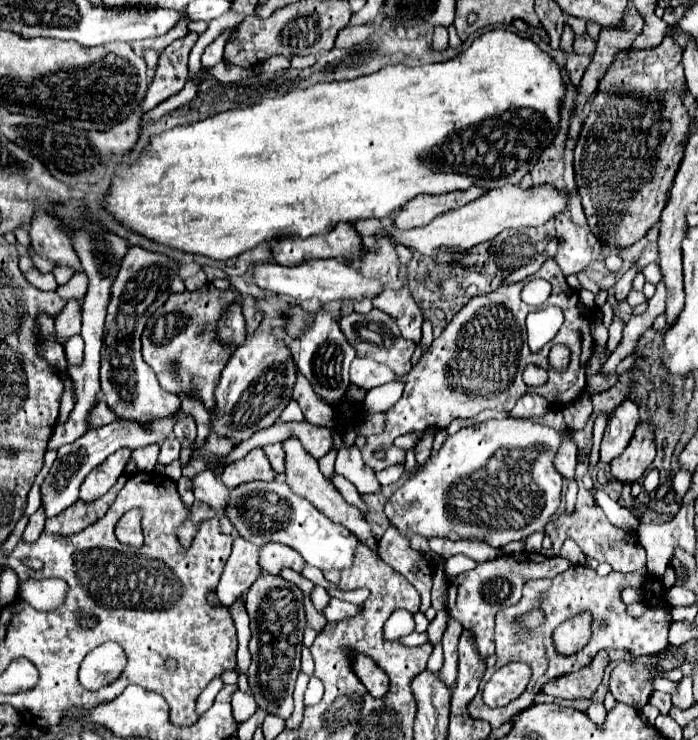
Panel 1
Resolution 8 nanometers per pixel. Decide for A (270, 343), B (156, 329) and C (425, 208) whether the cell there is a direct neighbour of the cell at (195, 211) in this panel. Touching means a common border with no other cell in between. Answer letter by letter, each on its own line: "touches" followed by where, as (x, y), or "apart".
A: apart
B: apart
C: touches (442, 194)

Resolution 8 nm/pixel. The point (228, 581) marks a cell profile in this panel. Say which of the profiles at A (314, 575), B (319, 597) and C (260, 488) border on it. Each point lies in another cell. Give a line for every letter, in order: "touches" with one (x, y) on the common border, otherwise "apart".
A: apart
B: apart
C: touches (247, 539)

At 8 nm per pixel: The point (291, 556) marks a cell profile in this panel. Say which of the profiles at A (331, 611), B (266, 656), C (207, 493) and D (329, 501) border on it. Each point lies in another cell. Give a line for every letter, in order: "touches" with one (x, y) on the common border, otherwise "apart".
A: apart
B: touches (270, 573)
C: apart
D: apart

